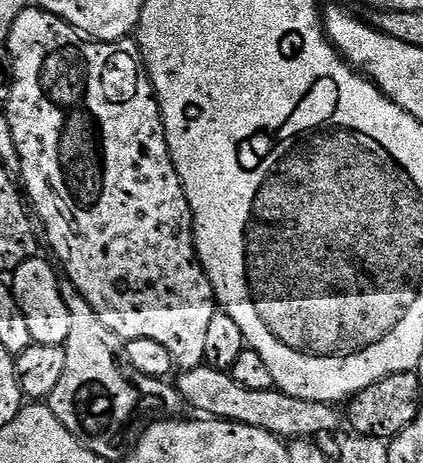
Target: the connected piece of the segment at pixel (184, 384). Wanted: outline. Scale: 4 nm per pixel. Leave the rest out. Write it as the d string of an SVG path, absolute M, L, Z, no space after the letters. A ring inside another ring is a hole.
M202 366L199 368L186 368L180 373L177 380L177 388L181 396L193 408L198 408L198 413L214 420L234 420L236 424L255 426L273 433L278 438L317 438L320 432L329 432L337 424L337 416L334 409L328 404L316 404L310 400L291 398L286 392L278 392L273 388L265 390L251 390L240 385L228 371Z

